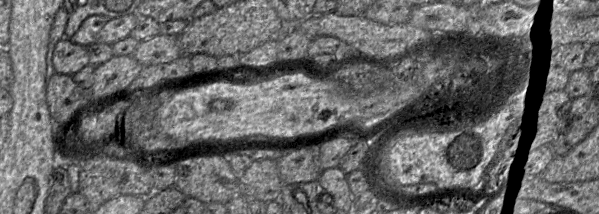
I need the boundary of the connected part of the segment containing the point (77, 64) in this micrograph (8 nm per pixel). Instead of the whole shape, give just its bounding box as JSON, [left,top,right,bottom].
[52,37,90,76]

